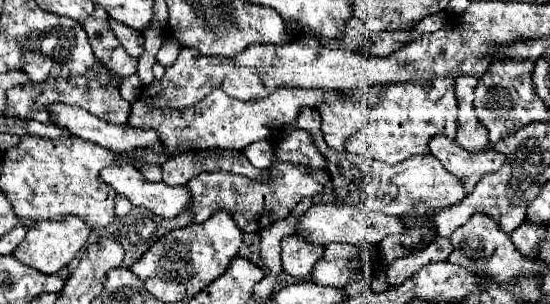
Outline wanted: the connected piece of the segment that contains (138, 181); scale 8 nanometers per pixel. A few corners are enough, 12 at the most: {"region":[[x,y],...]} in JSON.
{"region":[[119,158],[101,180],[133,206],[173,218],[189,210],[187,186],[147,182]]}

